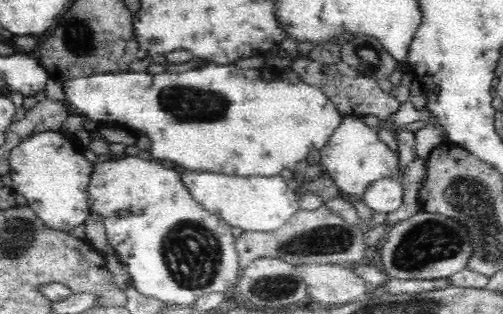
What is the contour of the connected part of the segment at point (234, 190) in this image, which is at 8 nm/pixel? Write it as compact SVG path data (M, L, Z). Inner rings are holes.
M185 171L181 175L183 185L191 192L192 198L202 205L209 213L217 214L231 227L239 227L244 232L274 232L283 227L300 210L298 191L289 189L287 180L278 176L230 176L221 172Z

